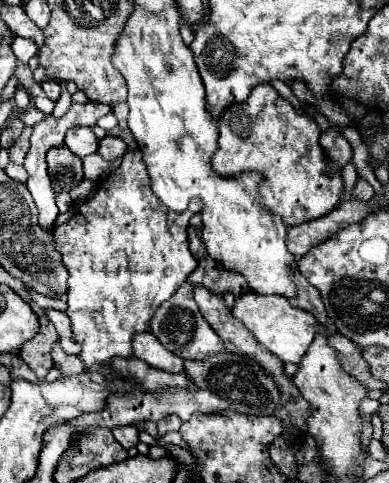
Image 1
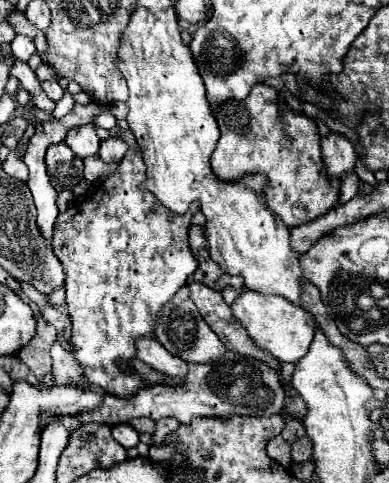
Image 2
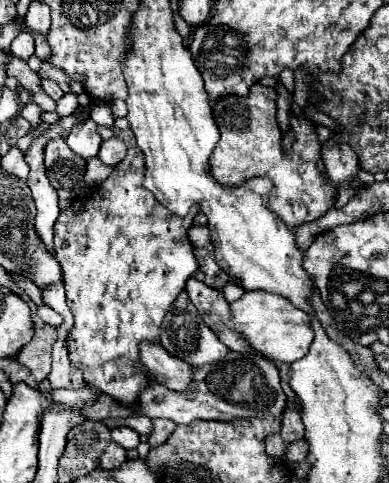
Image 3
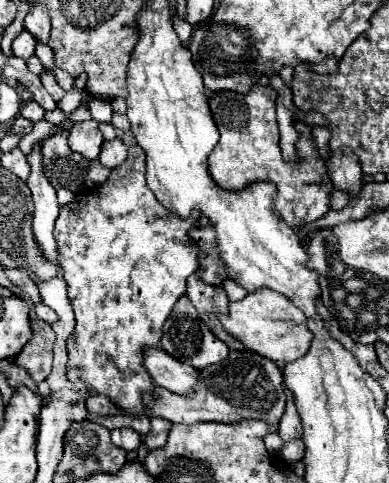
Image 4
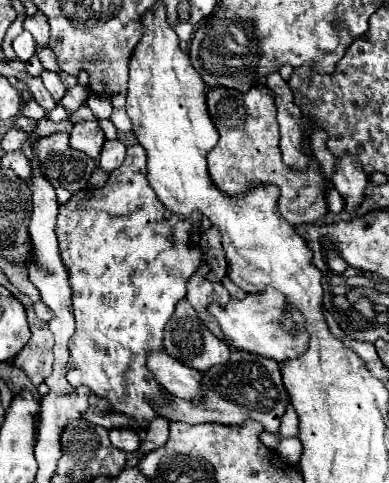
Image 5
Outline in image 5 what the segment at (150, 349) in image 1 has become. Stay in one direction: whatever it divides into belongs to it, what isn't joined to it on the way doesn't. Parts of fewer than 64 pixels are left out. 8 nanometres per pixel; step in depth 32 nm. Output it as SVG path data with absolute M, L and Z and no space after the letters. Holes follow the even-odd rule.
M152 352L146 362L148 370L154 374L156 382L166 388L168 392L184 398L184 400L198 400L200 398L200 372L180 364L166 352Z

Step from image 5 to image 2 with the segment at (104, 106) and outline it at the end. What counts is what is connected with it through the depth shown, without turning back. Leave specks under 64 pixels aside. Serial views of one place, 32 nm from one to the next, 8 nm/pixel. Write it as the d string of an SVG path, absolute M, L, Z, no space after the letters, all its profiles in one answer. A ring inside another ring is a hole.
M108 110L108 112L102 112L100 116L96 116L96 120L94 120L94 124L98 126L98 128L106 128L106 130L112 130L114 126L116 126L116 118L114 118L114 114Z

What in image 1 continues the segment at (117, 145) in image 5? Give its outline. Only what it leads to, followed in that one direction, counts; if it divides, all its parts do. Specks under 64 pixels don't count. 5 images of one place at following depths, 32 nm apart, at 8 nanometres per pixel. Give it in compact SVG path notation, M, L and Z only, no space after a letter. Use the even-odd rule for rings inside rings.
M104 136L98 144L98 154L104 160L116 160L124 156L124 152L126 152L126 144L122 142L122 138L116 138L116 136Z

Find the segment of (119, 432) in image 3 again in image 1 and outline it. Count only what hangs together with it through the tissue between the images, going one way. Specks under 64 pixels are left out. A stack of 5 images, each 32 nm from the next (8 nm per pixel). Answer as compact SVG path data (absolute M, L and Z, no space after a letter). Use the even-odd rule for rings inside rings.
M128 426L128 428L118 428L116 432L112 432L114 438L128 450L132 446L136 446L140 440L138 440L138 430L136 426Z

